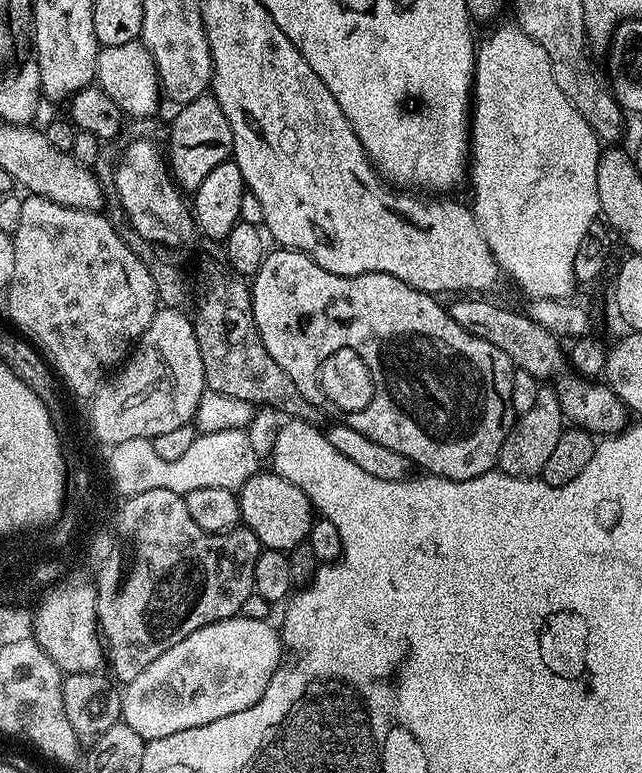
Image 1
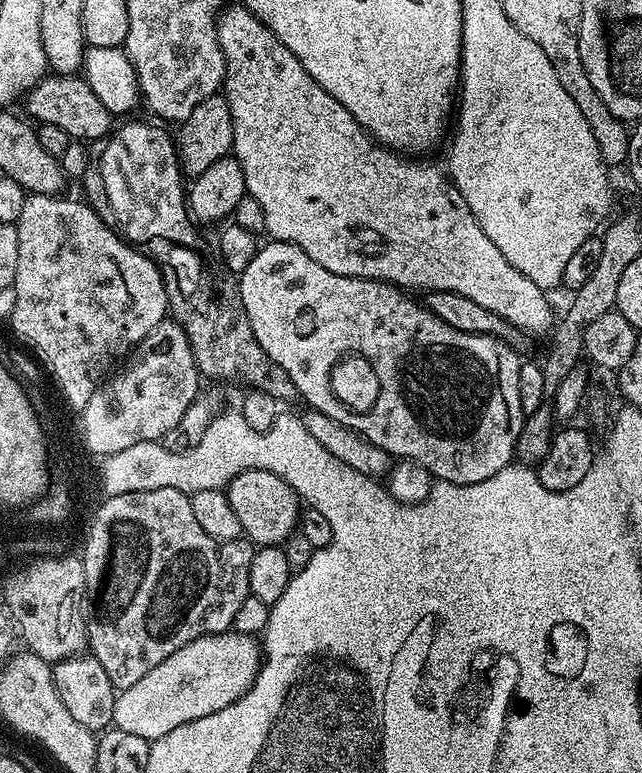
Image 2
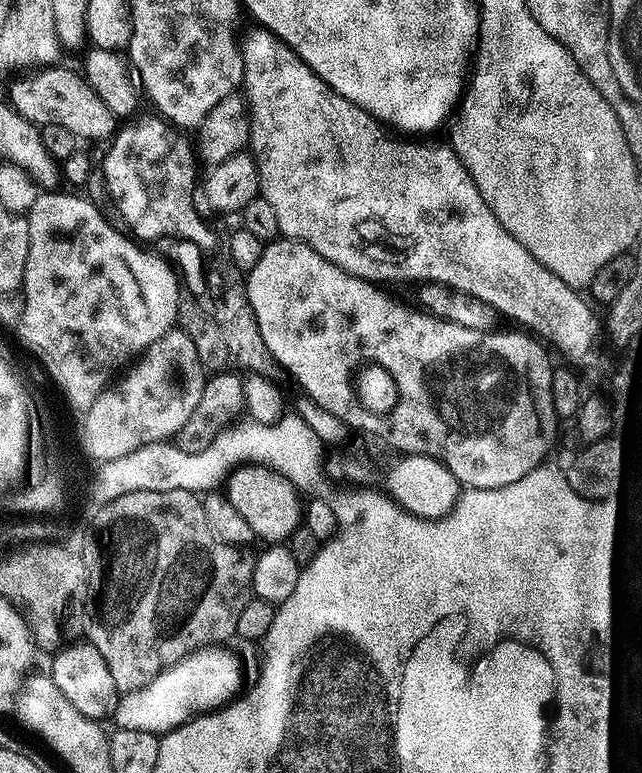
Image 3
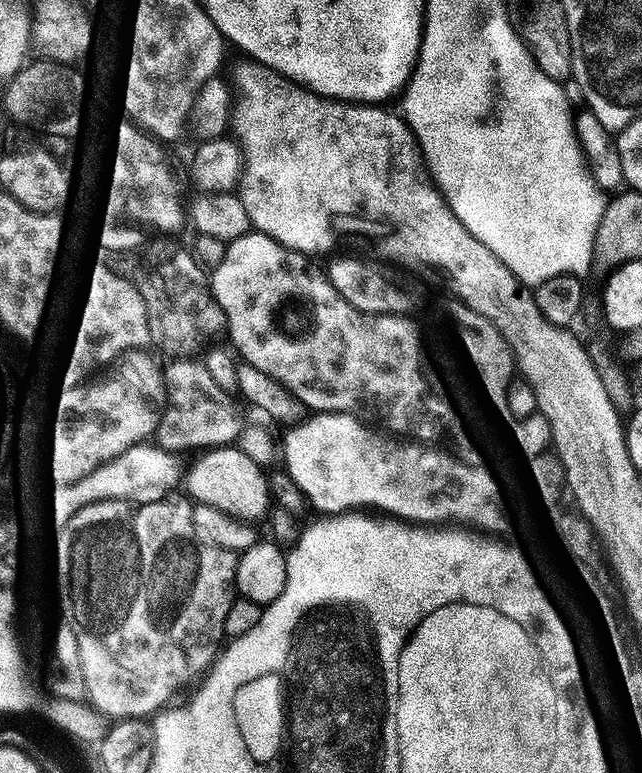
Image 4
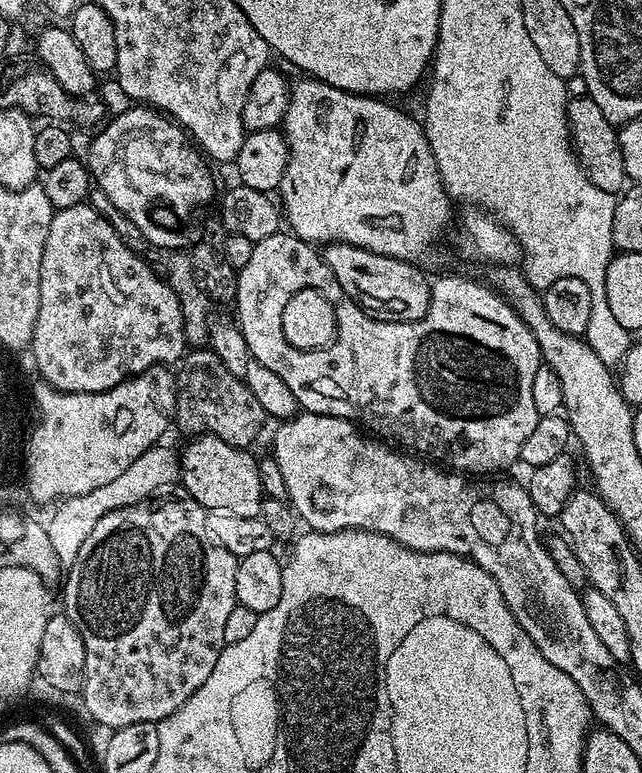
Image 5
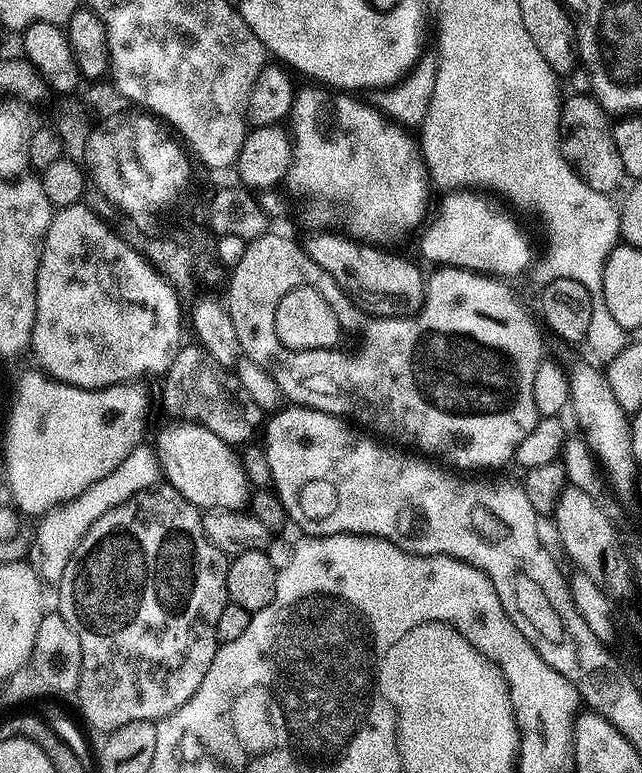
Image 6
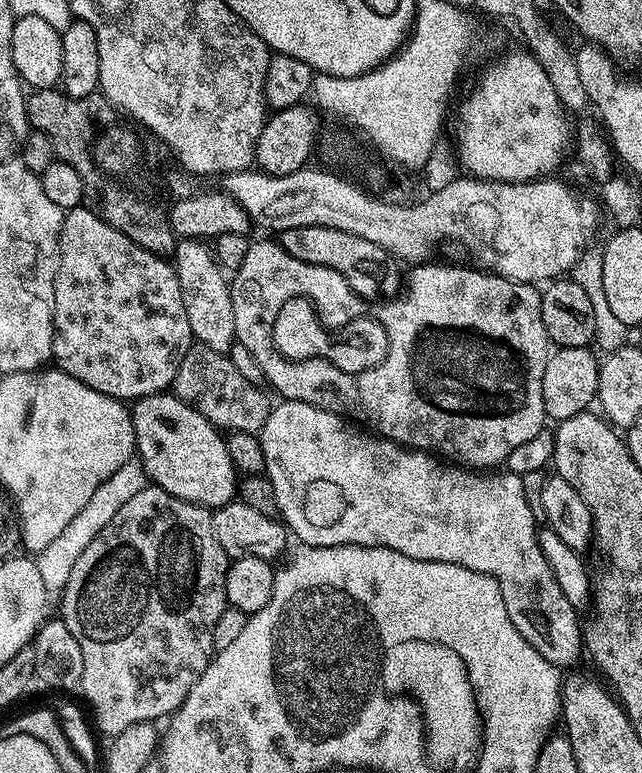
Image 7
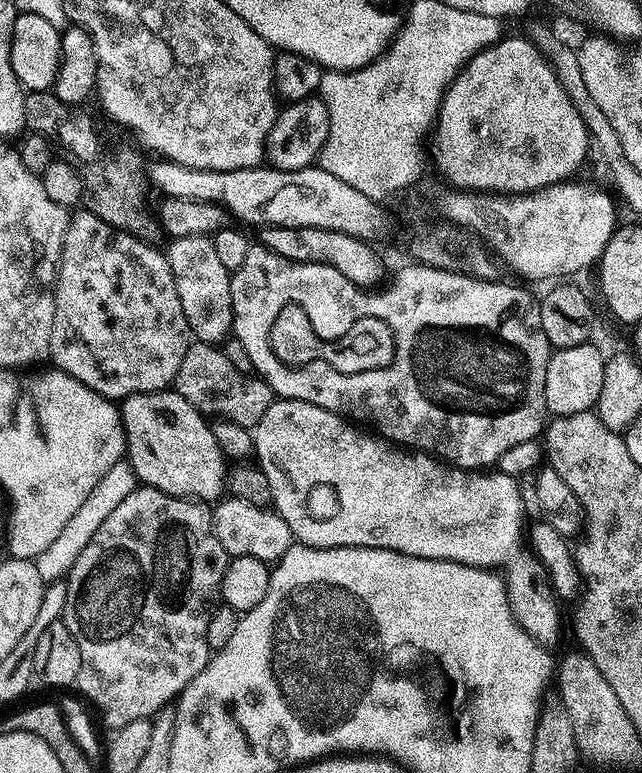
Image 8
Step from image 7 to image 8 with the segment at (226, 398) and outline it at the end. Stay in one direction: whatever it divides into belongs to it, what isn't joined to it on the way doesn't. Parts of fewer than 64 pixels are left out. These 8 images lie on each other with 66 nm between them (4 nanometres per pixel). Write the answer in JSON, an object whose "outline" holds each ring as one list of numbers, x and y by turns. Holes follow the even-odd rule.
{"outline":[[216,346,204,351,208,352,188,351,178,367,174,390,182,394,190,406,203,412,205,417,238,422,238,426,255,429,256,423,273,402,271,386,261,376,238,370,238,366,226,358,223,347]]}

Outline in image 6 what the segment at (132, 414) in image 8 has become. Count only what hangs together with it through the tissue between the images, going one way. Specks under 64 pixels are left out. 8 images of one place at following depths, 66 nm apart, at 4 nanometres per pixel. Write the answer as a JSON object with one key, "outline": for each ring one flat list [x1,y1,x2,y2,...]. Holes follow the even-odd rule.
{"outline":[[172,422,156,436,154,451,160,463,163,479,169,480,171,491,189,500,201,510,221,508,222,510,243,509,249,503,250,485,242,470,237,449,218,434,206,430,206,426,191,422]]}

